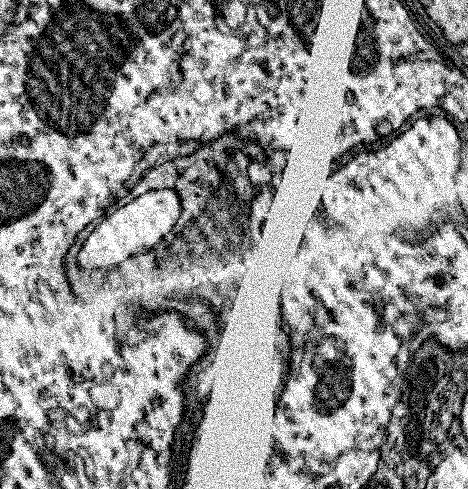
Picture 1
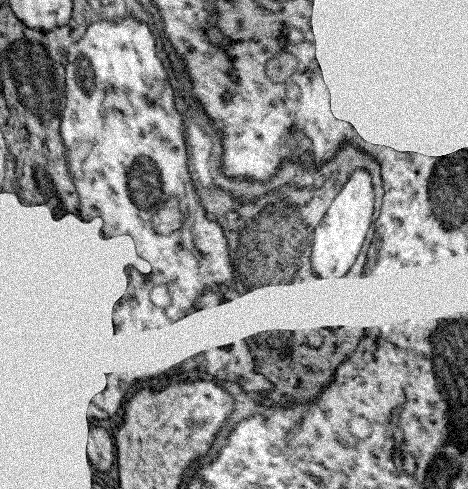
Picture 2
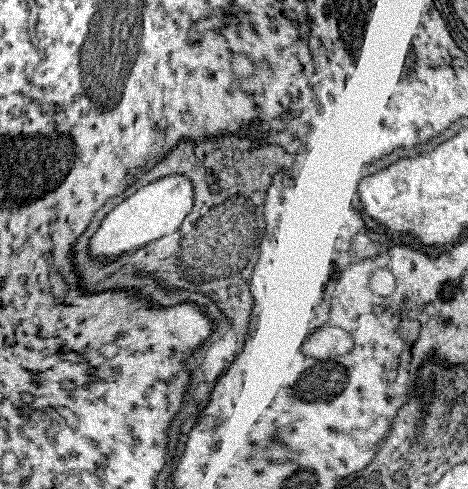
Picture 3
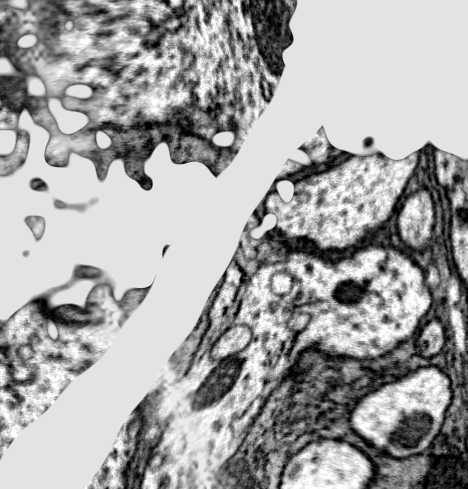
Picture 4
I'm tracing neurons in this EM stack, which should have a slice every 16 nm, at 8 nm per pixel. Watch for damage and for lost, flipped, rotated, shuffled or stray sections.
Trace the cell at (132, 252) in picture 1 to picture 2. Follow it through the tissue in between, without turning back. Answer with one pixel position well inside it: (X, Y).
(340, 235)

